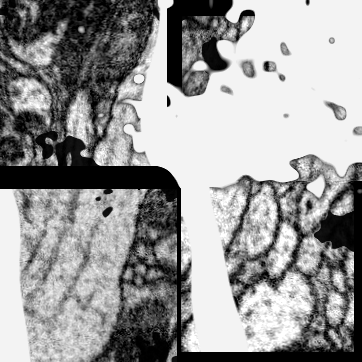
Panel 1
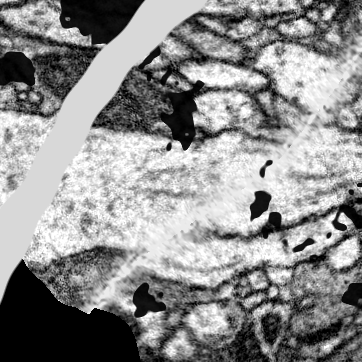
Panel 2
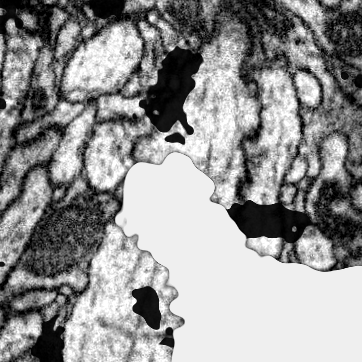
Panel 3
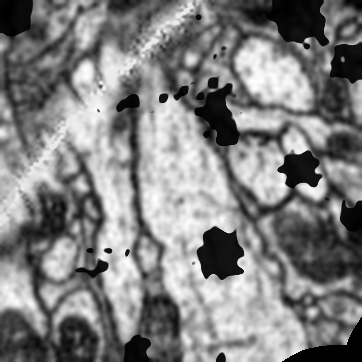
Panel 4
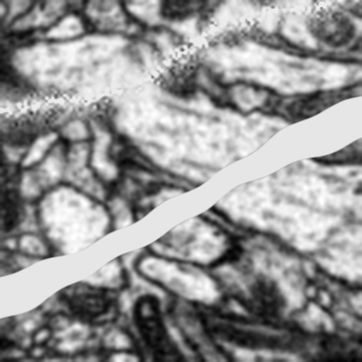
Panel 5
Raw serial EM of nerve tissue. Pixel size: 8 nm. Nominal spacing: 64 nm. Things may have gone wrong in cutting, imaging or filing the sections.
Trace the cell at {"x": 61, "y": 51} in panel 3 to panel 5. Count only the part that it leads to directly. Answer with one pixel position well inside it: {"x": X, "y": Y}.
{"x": 31, "y": 244}

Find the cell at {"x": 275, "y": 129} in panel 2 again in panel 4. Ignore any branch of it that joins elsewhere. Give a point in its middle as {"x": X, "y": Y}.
{"x": 256, "y": 163}

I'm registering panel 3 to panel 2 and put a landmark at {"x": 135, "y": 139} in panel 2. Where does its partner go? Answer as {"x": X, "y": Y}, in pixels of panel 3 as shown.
{"x": 113, "y": 232}

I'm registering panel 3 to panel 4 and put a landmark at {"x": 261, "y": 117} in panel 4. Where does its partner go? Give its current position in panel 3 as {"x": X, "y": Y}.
{"x": 110, "y": 108}

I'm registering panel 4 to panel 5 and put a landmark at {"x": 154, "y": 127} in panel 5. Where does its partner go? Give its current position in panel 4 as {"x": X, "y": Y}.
{"x": 176, "y": 158}

